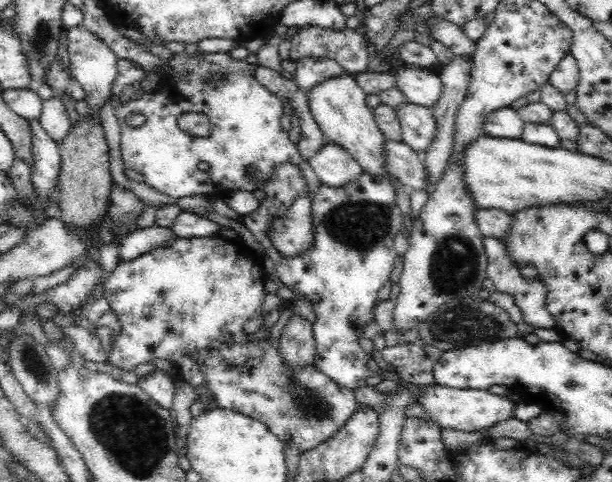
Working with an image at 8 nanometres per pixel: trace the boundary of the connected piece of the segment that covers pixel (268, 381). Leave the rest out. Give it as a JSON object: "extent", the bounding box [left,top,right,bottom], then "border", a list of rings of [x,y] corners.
{"extent":[102,234,357,453],"border":[[[218,234],[200,239],[176,239],[166,247],[156,247],[129,262],[118,263],[102,281],[102,295],[122,324],[122,331],[115,335],[116,342],[108,361],[116,369],[130,371],[152,357],[174,357],[172,361],[182,371],[182,379],[192,387],[208,385],[218,408],[234,410],[261,421],[280,441],[289,439],[299,451],[306,453],[332,438],[344,426],[354,414],[357,401],[353,390],[342,388],[314,364],[308,364],[292,375],[280,358],[278,341],[246,341],[242,325],[260,312],[260,305],[267,295],[265,281],[258,250],[249,250],[240,240],[220,238]]]}

